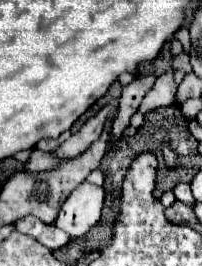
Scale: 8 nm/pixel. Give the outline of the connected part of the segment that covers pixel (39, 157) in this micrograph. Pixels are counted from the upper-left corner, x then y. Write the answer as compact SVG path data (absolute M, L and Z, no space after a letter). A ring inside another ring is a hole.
M33 149L31 159L25 163L25 171L49 171L49 169L55 169L63 161L69 161L69 159L59 159L59 157L55 157L55 153L45 153L45 151Z

